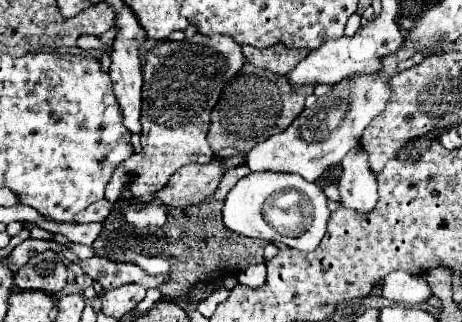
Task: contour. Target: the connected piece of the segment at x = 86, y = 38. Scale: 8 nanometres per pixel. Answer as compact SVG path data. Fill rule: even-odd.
M84 34L80 36L80 38L78 38L77 44L78 46L80 46L82 50L102 49L102 50L111 51L113 43L110 42L108 44L103 44L102 42L100 42L97 36L90 35L90 34Z

